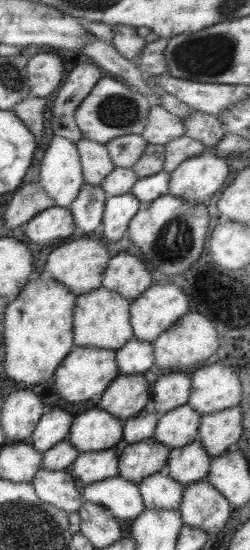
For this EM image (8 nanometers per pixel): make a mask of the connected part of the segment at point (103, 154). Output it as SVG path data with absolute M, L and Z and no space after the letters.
M84 135L75 144L80 154L83 178L92 187L101 187L104 178L116 166L107 147Z

